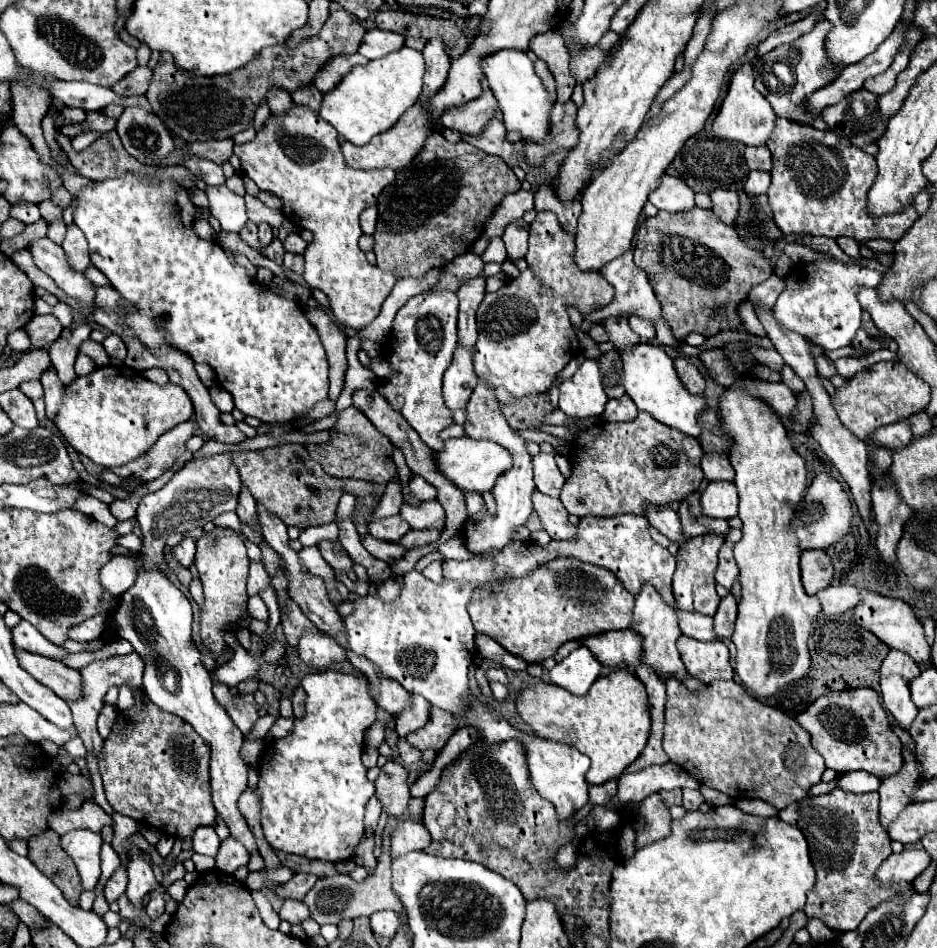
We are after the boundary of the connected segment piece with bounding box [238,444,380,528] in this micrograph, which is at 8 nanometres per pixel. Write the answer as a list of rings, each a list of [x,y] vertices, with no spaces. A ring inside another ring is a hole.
[[[284,444],[256,452],[240,452],[238,472],[242,484],[250,490],[254,500],[268,512],[276,514],[286,526],[308,528],[330,524],[336,518],[336,506],[342,492],[352,492],[358,498],[358,508],[376,508],[380,496],[378,488],[364,480],[340,480],[328,476],[318,462],[314,462],[302,444]]]

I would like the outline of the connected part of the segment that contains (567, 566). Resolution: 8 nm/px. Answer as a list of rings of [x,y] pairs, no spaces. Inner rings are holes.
[[[568,556],[550,560],[522,578],[500,578],[494,586],[476,590],[468,614],[476,632],[494,638],[508,652],[540,664],[568,640],[630,628],[632,608],[634,596],[610,570]]]

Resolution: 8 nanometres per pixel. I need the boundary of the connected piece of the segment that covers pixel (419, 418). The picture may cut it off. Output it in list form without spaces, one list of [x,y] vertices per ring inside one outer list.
[[[430,290],[410,298],[396,314],[386,360],[396,370],[394,376],[376,388],[392,408],[396,408],[418,436],[434,450],[444,450],[440,432],[452,424],[452,412],[442,400],[442,376],[452,362],[458,344],[458,296],[454,290]]]

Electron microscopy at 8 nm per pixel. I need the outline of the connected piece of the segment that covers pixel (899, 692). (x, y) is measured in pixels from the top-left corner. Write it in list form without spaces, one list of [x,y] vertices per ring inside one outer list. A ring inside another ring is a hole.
[[[884,676],[880,680],[880,692],[886,710],[904,730],[908,730],[918,712],[918,708],[912,704],[908,682],[902,676]]]

